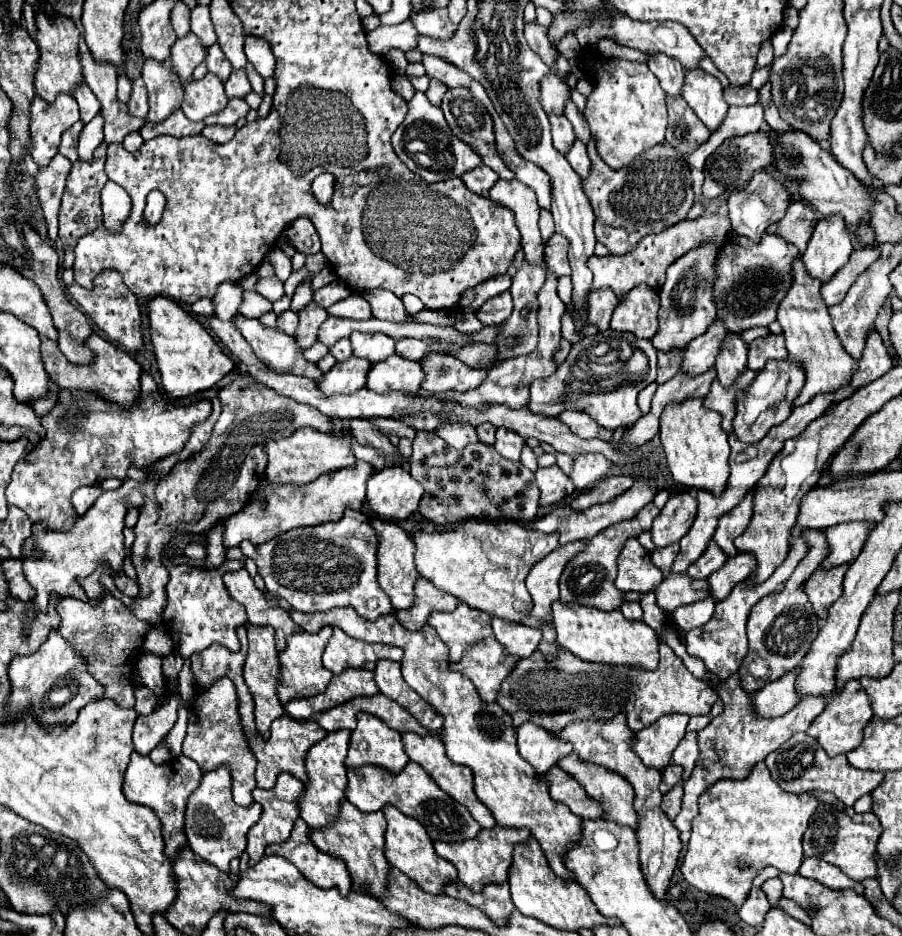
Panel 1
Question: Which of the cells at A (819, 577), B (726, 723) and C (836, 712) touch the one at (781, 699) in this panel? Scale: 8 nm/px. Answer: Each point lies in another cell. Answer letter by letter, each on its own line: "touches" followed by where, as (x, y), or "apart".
A: apart
B: touches (770, 717)
C: apart

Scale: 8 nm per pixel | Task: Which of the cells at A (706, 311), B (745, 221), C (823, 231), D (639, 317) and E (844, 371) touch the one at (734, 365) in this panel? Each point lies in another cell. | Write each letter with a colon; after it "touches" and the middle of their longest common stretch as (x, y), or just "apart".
A: apart
B: apart
C: apart
D: apart
E: apart

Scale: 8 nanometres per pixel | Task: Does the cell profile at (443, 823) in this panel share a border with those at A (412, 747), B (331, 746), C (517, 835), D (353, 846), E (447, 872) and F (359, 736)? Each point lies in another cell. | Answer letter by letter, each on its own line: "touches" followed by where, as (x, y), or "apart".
A: touches (446, 792)
B: touches (346, 782)
C: touches (459, 839)
D: touches (358, 808)
E: touches (411, 817)
F: touches (380, 766)

